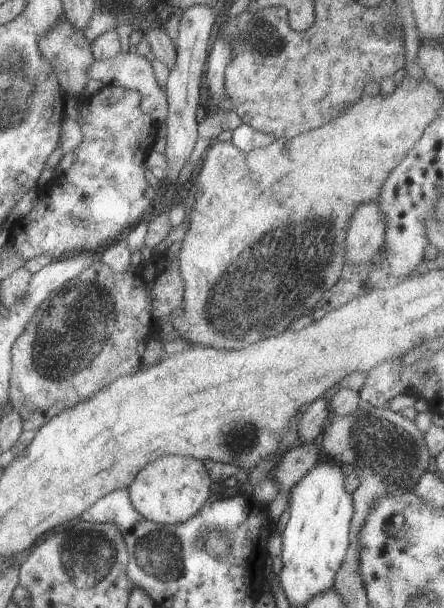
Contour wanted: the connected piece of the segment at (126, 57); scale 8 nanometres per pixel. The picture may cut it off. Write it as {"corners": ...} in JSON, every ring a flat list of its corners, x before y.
{"corners":[[128,51,108,60,95,60,89,71,91,71,89,73,91,79,99,79,105,86,116,85,117,87,140,93,142,95,141,111,152,117,156,123,165,122,168,113,166,93,164,88,157,84,153,67,147,58]]}

